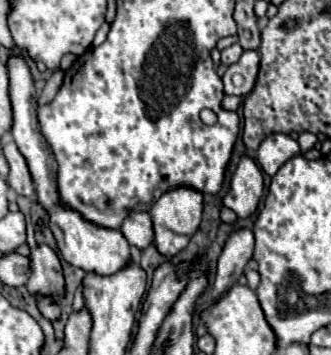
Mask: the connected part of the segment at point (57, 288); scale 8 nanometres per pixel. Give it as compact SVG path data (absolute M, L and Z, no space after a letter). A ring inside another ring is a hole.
M35 245L29 253L29 281L27 289L31 295L43 293L53 295L57 301L63 295L63 273L57 253L47 245Z

